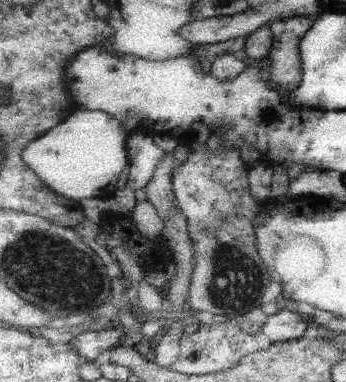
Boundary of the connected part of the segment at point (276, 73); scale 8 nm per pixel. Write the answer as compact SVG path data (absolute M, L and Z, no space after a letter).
M305 16L291 17L288 19L278 19L270 24L270 29L274 34L274 45L270 52L271 66L269 80L277 84L280 91L295 91L304 79L303 76L303 57L301 43L305 35L313 28L316 18Z

